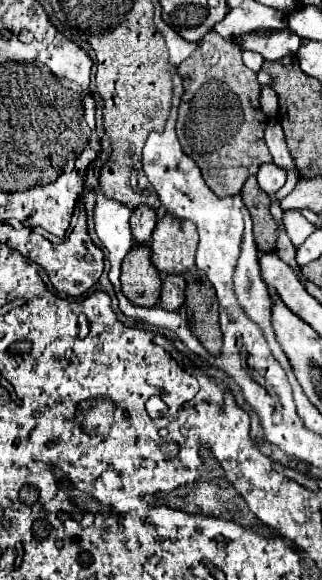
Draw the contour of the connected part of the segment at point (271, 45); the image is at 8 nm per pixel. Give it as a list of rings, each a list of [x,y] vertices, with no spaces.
[[[258,29],[240,37],[242,49],[260,53],[264,61],[278,61],[284,59],[286,55],[296,55],[300,43],[302,43],[300,37],[290,29],[280,29],[280,31]]]

